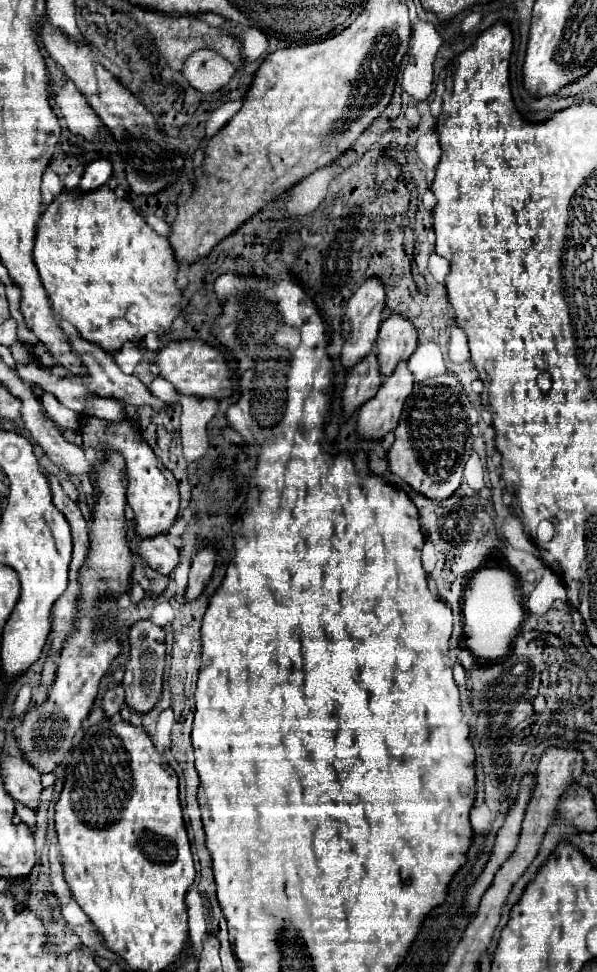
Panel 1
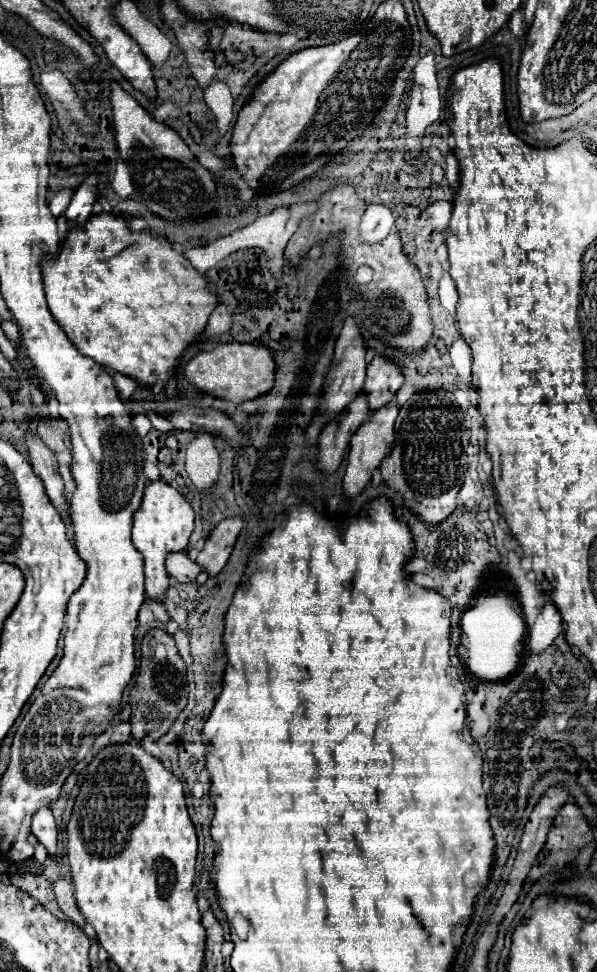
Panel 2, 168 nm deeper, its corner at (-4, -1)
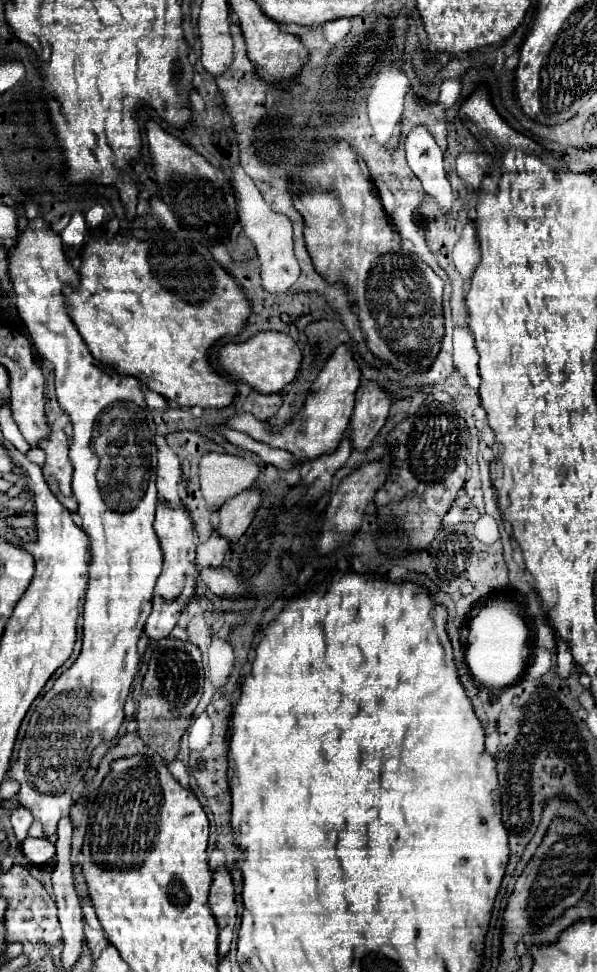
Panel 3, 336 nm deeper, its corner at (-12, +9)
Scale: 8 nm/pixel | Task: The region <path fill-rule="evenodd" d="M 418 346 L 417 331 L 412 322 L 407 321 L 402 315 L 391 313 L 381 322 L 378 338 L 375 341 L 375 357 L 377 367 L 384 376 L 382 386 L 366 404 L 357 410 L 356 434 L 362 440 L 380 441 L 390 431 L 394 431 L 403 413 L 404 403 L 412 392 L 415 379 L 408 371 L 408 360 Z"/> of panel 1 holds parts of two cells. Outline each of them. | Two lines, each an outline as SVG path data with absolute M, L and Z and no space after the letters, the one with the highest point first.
M397 313L386 315L381 322L373 350L381 375L392 375L400 362L408 362L417 346L414 324Z
M400 362L392 375L384 377L375 397L357 410L356 434L362 440L380 441L396 429L404 403L415 385L407 366L408 362Z

